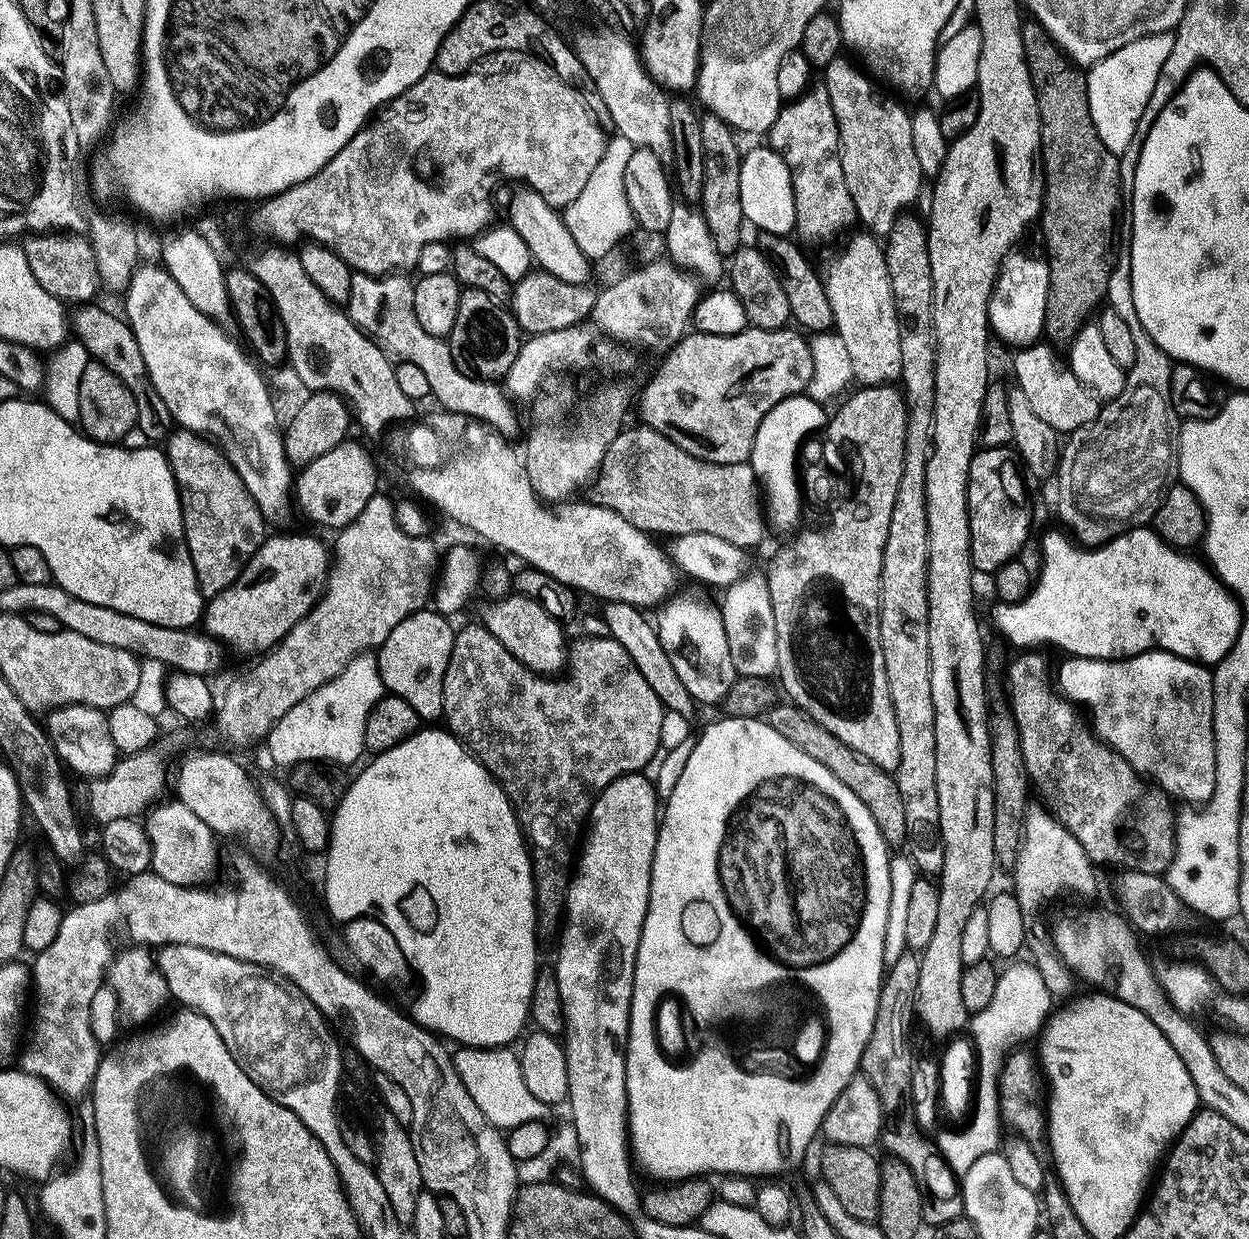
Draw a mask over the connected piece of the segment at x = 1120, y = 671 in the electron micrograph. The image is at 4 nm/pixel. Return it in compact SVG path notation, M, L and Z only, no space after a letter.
M1145 652L1143 656L1133 656L1131 658L1121 658L1118 660L1082 660L1079 658L1065 659L1064 677L1060 680L1059 691L1063 699L1073 705L1081 704L1088 708L1092 715L1091 727L1096 727L1095 735L1099 737L1105 745L1131 766L1131 768L1147 778L1155 787L1159 788L1165 796L1173 801L1181 800L1184 806L1203 806L1212 799L1216 783L1218 782L1218 762L1216 761L1216 739L1214 738L1214 672L1211 667L1197 664L1194 660L1183 660L1169 652Z

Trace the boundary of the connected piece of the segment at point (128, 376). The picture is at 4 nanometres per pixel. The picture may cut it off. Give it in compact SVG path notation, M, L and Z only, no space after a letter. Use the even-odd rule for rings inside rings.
M93 302L75 309L71 313L70 328L74 333L75 339L82 346L86 346L89 357L95 363L104 364L134 394L138 402L138 432L145 436L148 442L164 442L174 431L174 421L170 410L167 409L165 402L159 397L158 390L152 385L150 374L147 372L146 361L139 349L138 338L132 332L132 328L127 319L111 316L104 308L99 308L99 303ZM160 440L160 441L156 441Z

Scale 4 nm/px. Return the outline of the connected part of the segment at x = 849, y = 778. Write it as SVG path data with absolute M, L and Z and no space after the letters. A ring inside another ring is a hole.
M793 704L777 705L770 711L768 715L768 723L772 729L782 737L786 738L792 745L798 746L804 753L810 755L815 761L821 762L839 781L842 781L848 789L853 790L855 796L867 806L870 810L871 816L878 823L878 828L883 835L883 838L889 844L889 847L896 848L909 839L906 820L906 808L902 799L901 791L898 790L895 777L880 767L874 766L868 760L862 759L856 752L850 750L844 742L838 741L828 730L826 730L820 723L814 722L805 712L801 711Z

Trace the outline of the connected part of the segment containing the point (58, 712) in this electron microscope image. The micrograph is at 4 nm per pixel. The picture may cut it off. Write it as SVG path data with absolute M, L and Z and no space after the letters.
M72 704L68 708L57 708L47 713L46 731L51 737L57 754L69 769L73 768L80 776L85 776L85 781L91 782L102 779L111 774L118 761L118 753L114 746L114 734L110 734L109 713L103 708L91 708L81 704Z

